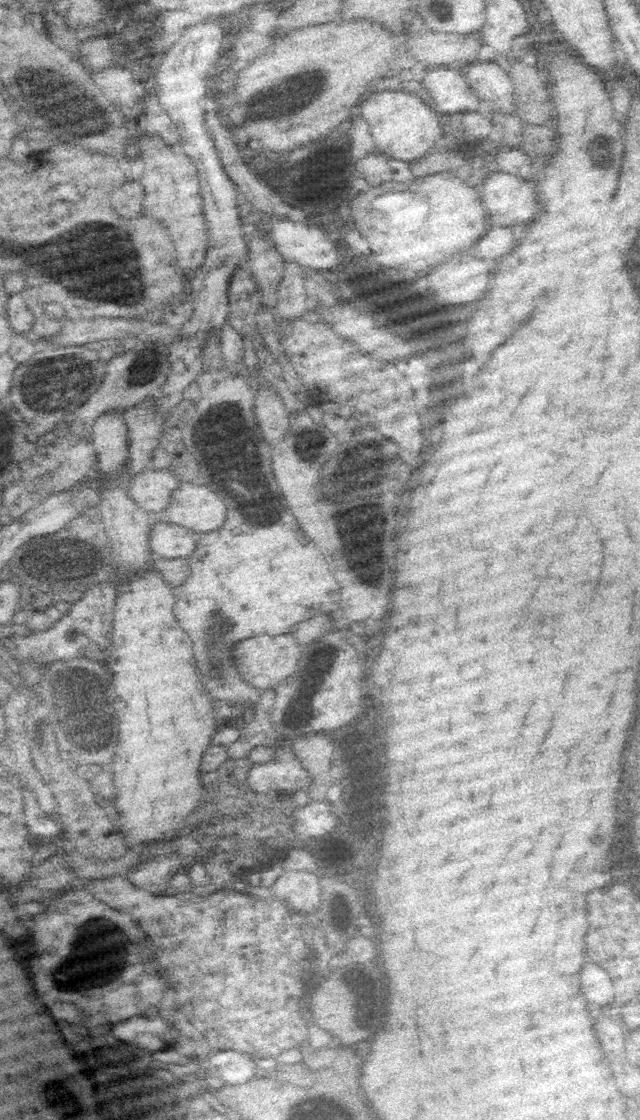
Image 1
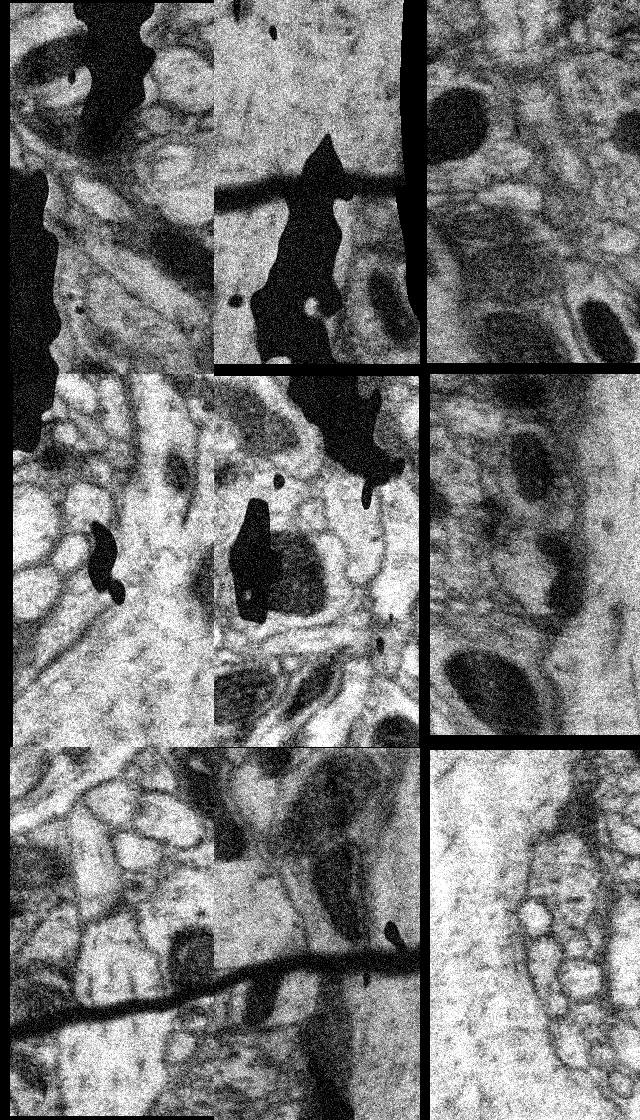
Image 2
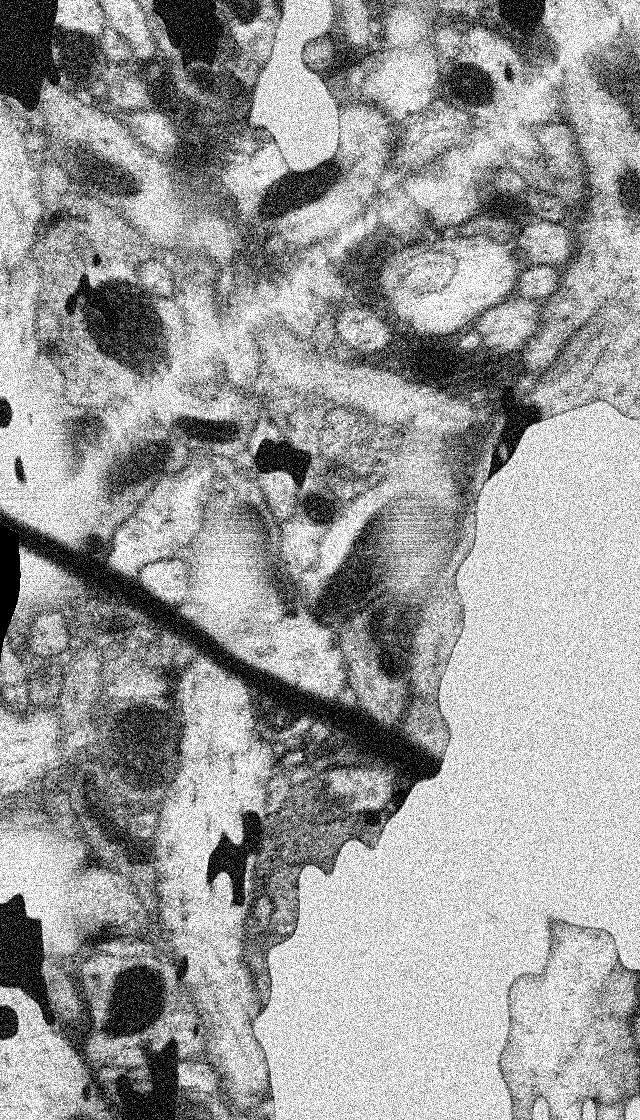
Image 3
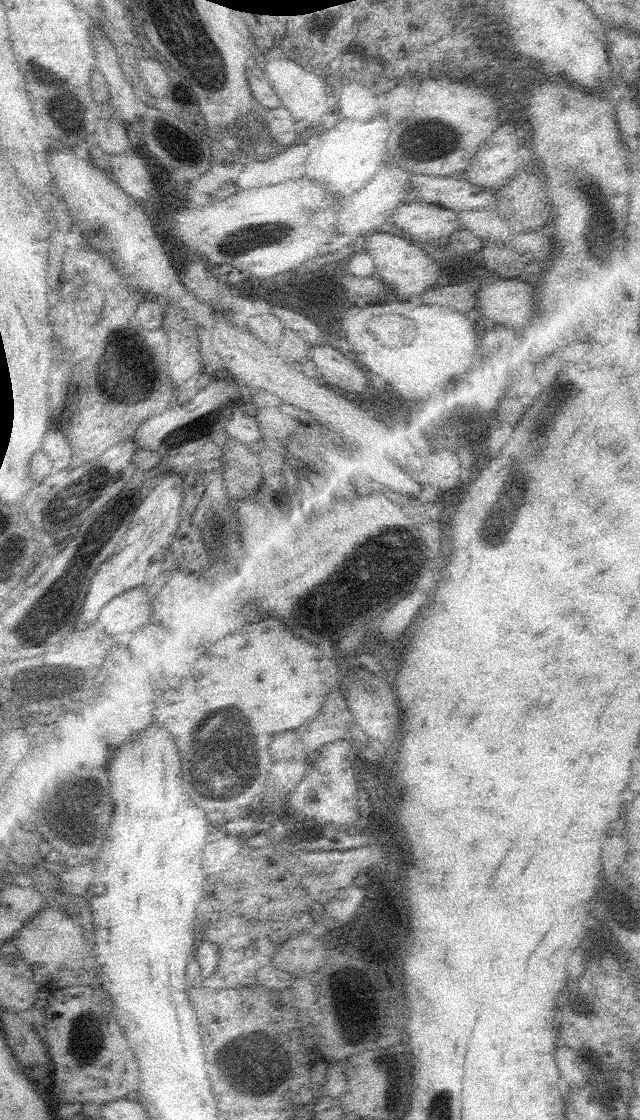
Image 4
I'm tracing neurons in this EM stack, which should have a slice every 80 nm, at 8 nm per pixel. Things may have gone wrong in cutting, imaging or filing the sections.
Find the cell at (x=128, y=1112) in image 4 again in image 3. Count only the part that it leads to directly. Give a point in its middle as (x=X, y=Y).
(x=191, y=1075)

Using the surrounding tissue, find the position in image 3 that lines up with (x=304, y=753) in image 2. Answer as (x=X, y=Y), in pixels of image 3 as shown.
(x=354, y=509)

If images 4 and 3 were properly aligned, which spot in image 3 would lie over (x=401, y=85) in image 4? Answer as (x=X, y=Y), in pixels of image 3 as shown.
(x=450, y=22)

